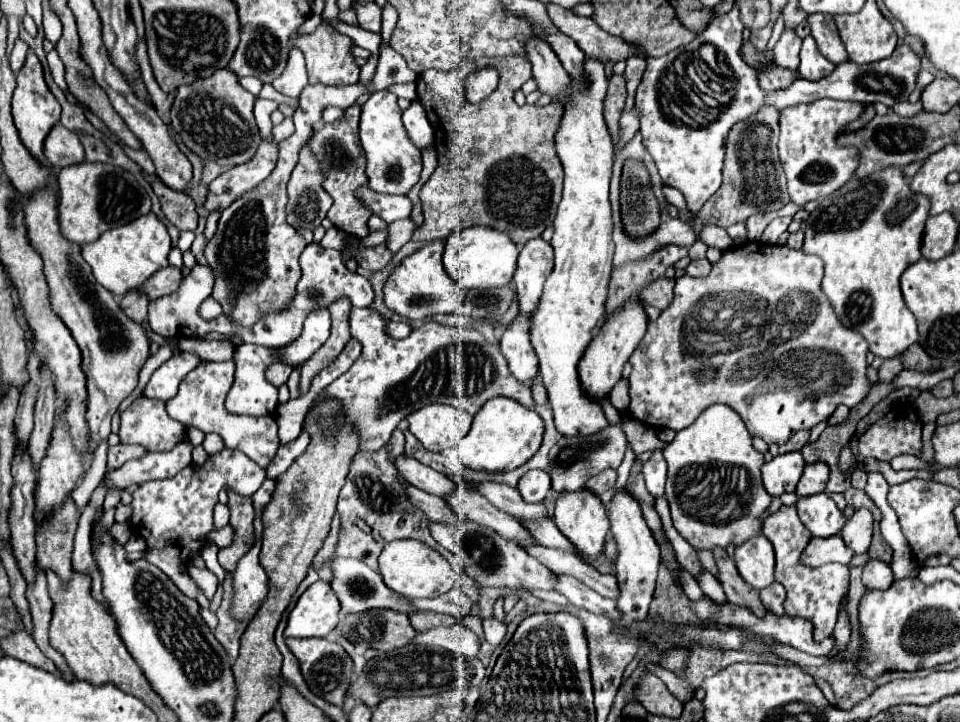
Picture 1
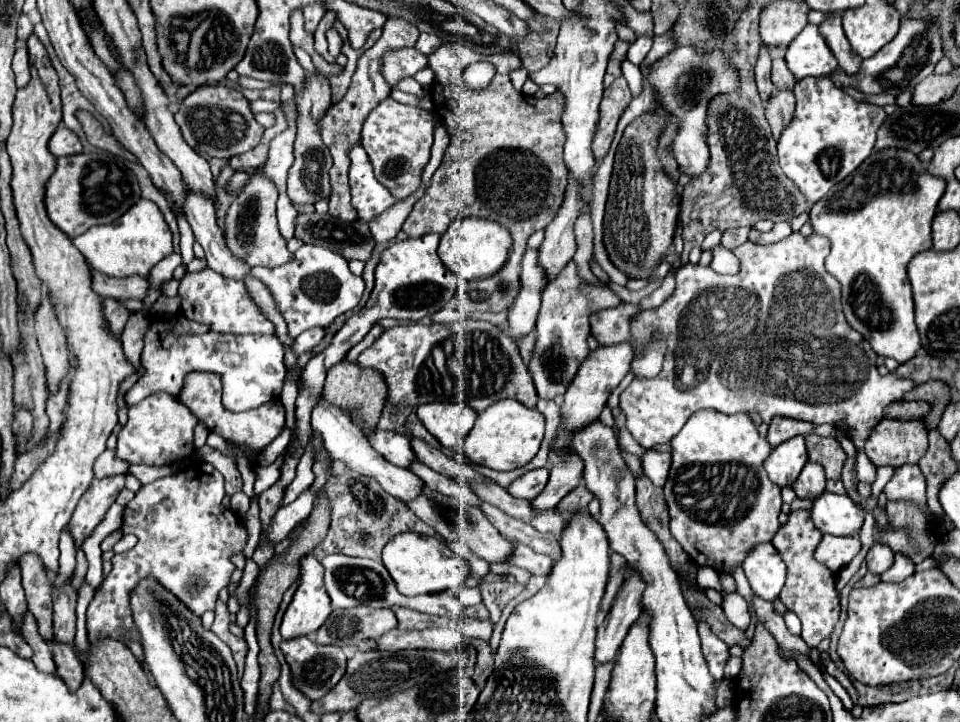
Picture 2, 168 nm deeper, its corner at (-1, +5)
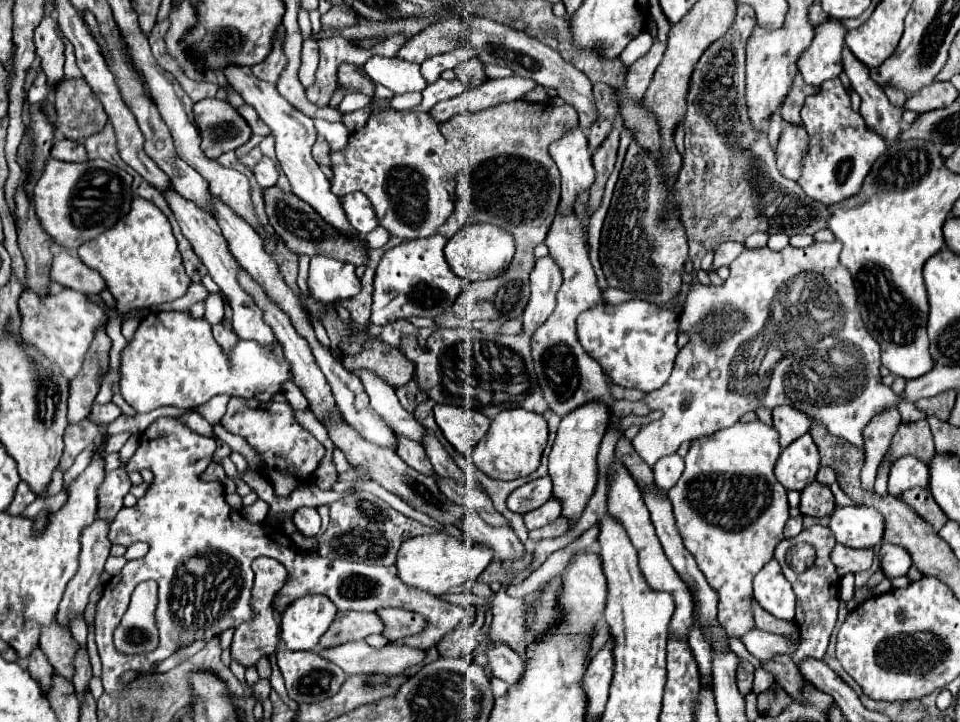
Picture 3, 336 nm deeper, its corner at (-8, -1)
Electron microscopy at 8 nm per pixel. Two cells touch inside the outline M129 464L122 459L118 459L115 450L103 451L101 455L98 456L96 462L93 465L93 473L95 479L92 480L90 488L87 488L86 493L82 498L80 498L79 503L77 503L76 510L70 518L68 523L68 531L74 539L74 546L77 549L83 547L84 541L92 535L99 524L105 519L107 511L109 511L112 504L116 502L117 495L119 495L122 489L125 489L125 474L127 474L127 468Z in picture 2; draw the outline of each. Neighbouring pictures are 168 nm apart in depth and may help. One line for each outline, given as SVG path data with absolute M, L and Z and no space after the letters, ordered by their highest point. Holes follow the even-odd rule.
M115 450L103 451L93 465L93 473L96 479L110 478L110 476L127 474L129 464L118 459Z
M125 474L92 480L90 488L87 488L77 503L67 526L77 549L83 547L84 541L103 522L122 489L125 489Z

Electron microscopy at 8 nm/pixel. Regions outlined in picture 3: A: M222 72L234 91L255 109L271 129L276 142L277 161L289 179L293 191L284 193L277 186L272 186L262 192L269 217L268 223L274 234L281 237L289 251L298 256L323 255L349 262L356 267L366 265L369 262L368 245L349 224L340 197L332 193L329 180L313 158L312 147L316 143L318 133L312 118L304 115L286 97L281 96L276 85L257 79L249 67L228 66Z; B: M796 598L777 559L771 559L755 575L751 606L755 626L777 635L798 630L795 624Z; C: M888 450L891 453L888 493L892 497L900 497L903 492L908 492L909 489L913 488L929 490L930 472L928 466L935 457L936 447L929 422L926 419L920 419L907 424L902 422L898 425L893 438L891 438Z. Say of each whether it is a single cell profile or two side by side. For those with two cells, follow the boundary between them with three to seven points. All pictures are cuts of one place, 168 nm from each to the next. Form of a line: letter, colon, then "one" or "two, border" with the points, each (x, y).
A: two, border (292, 193), (309, 204), (330, 224), (345, 233), (356, 235)
B: two, border (753, 598), (778, 618), (793, 621)
C: two, border (928, 465), (916, 456), (906, 455), (901, 456), (891, 466)

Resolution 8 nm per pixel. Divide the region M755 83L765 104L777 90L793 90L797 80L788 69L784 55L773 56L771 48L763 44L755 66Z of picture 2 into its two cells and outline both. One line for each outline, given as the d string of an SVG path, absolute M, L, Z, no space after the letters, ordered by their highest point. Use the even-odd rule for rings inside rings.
M763 44L763 46L761 46L761 51L759 51L758 60L755 66L755 83L763 104L768 103L771 96L774 96L777 91L771 80L772 57L773 51L771 48Z
M779 54L779 57L774 55L771 58L771 80L776 90L793 90L796 86L797 80L788 69L783 54Z

